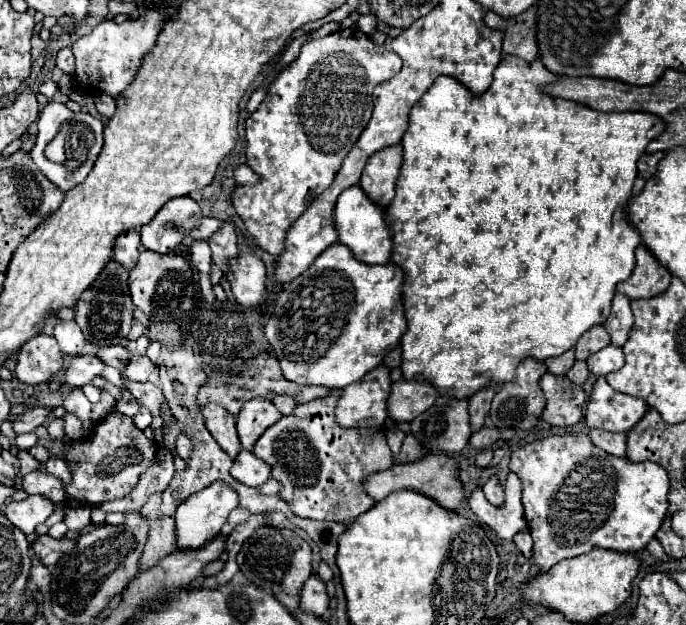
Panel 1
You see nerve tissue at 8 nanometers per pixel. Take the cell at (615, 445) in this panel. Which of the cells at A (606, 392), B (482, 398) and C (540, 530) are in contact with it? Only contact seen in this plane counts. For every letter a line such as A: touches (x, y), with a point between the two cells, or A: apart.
A: touches (608, 430)
B: apart
C: touches (603, 448)

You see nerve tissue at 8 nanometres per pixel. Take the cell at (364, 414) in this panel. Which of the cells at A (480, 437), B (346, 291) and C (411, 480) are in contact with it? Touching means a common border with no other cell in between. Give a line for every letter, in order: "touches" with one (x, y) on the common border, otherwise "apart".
A: apart
B: touches (360, 378)
C: apart

